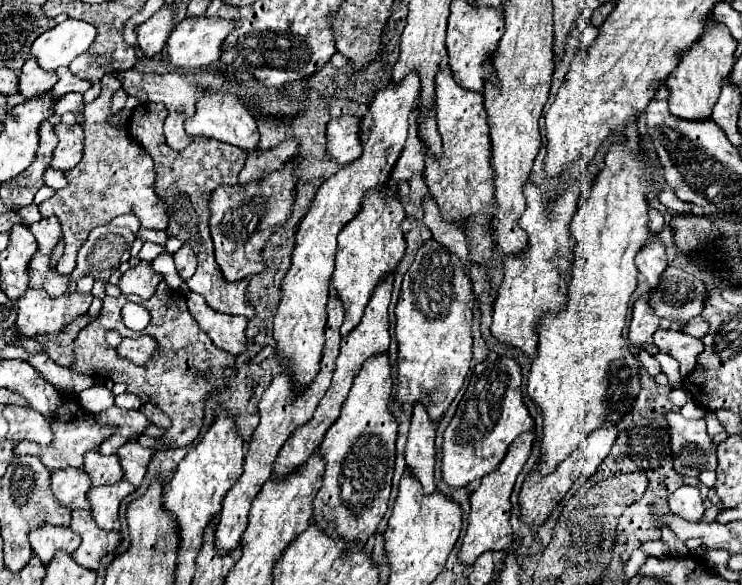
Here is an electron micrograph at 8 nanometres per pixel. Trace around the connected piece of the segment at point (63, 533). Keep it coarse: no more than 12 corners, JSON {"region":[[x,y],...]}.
{"region":[[43,526],[29,534],[43,566],[59,550],[81,544],[71,528]]}

